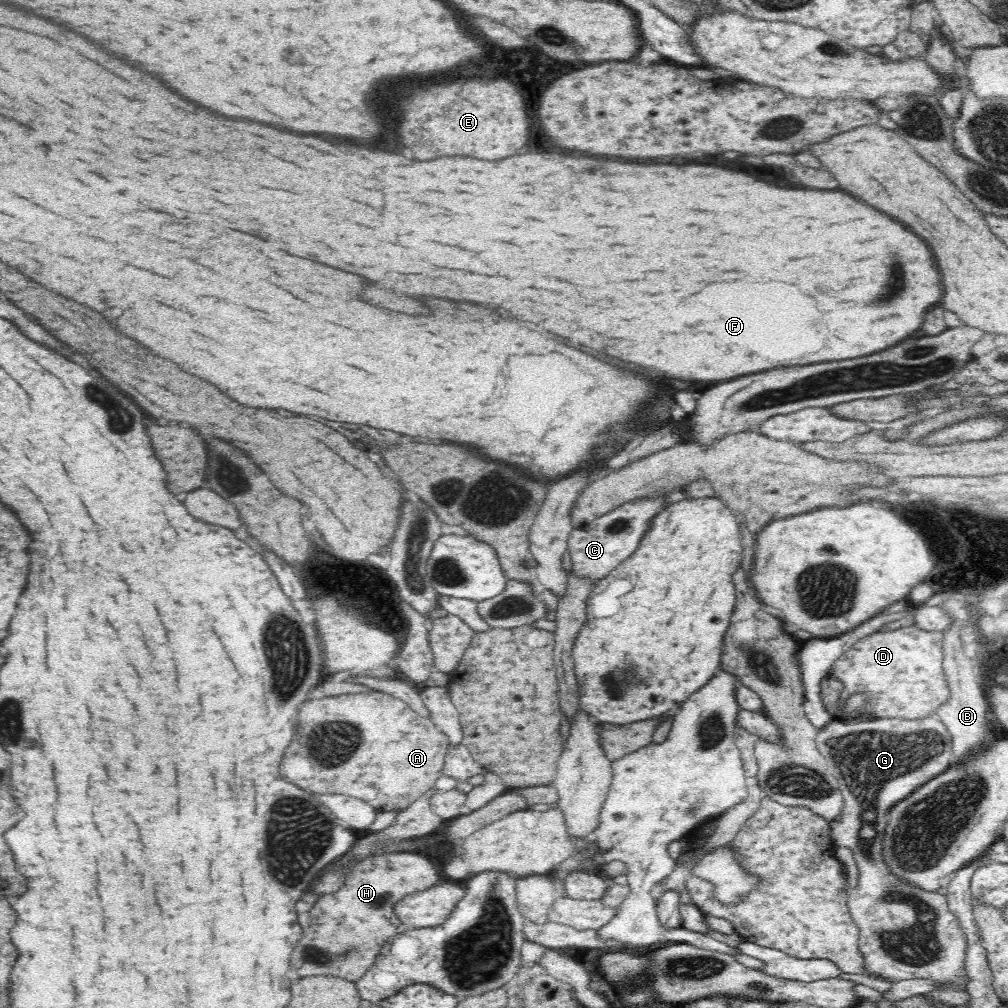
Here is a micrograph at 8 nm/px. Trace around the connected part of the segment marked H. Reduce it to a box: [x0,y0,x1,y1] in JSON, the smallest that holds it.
[291,853,442,982]

